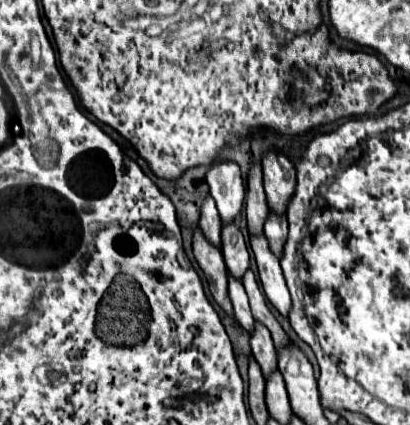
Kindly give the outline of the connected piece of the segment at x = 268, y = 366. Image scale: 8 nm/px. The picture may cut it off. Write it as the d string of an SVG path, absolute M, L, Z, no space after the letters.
M255 321L253 333L251 333L251 353L257 359L257 363L261 365L261 371L265 377L267 377L267 373L273 373L273 369L277 369L277 355L275 355L271 333L259 321Z

